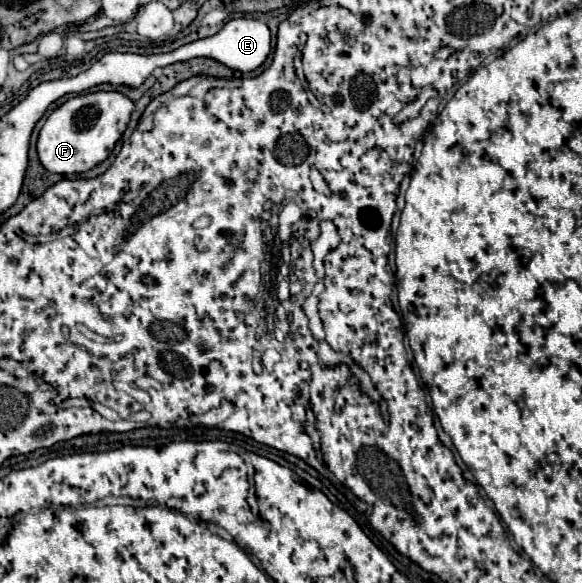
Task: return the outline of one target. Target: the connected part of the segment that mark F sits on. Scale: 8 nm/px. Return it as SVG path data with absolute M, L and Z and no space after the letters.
M97 90L69 98L51 112L39 132L37 154L49 172L81 174L103 162L123 136L133 112L133 100L115 90Z

